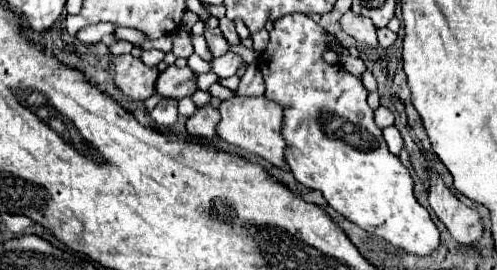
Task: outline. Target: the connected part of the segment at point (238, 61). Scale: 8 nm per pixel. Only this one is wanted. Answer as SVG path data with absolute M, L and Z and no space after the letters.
M227 52L223 58L213 58L211 60L211 70L219 76L219 78L229 78L233 74L237 74L237 70L243 66L243 58L235 52Z

